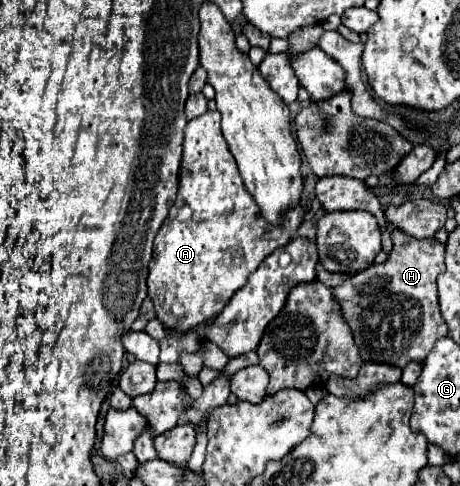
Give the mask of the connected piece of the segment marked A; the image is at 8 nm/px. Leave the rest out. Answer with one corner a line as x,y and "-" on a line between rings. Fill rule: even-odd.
207,111
185,127
179,193
173,209
155,237
147,285
157,319
179,333
187,333
199,323
217,317
261,261
293,239
307,213
305,203
299,201
295,209
285,213
279,225
261,219
259,207
247,193
237,163
223,139
219,111
-
181,203
193,211
191,219
183,223
177,219

